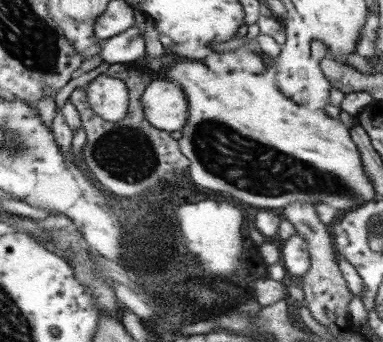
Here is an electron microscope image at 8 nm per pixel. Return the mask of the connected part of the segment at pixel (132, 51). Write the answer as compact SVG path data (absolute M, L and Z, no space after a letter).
M133 26L123 33L100 40L100 56L108 64L134 63L147 56L147 44L141 30Z

